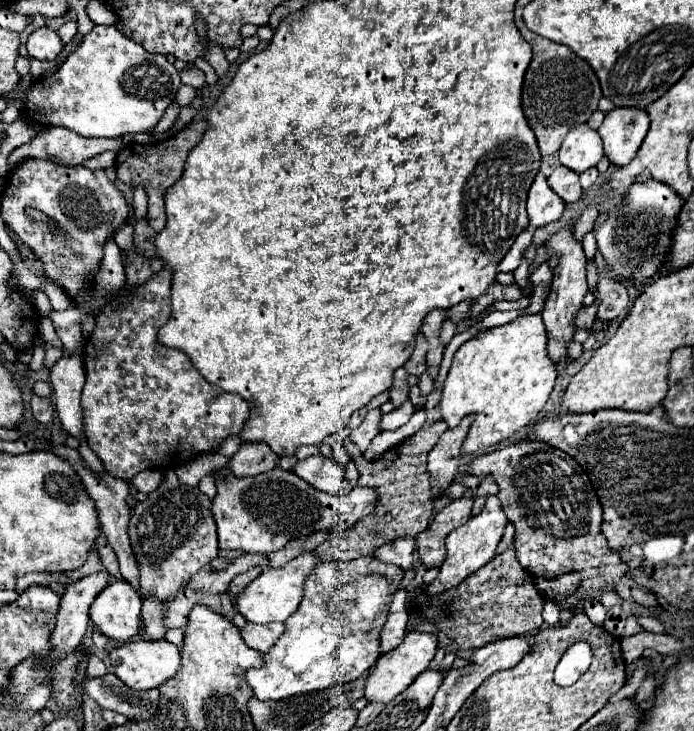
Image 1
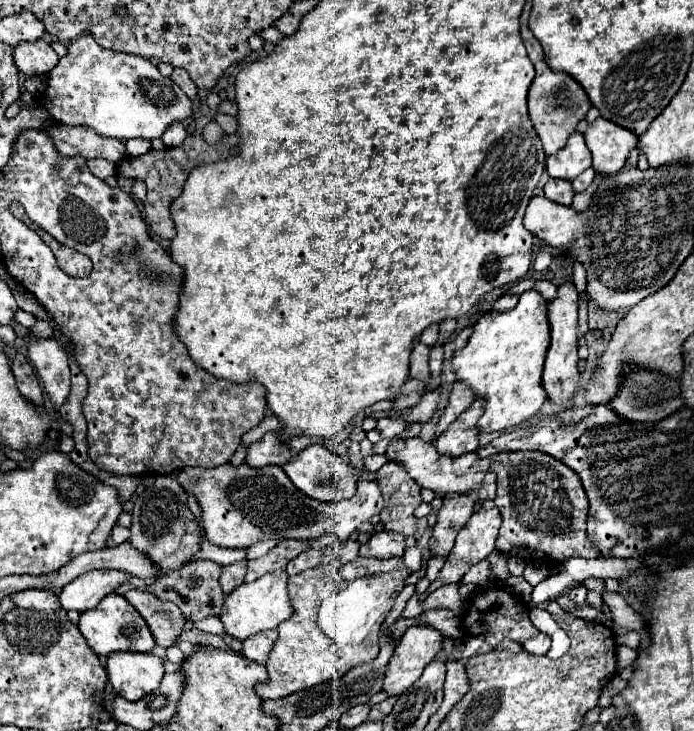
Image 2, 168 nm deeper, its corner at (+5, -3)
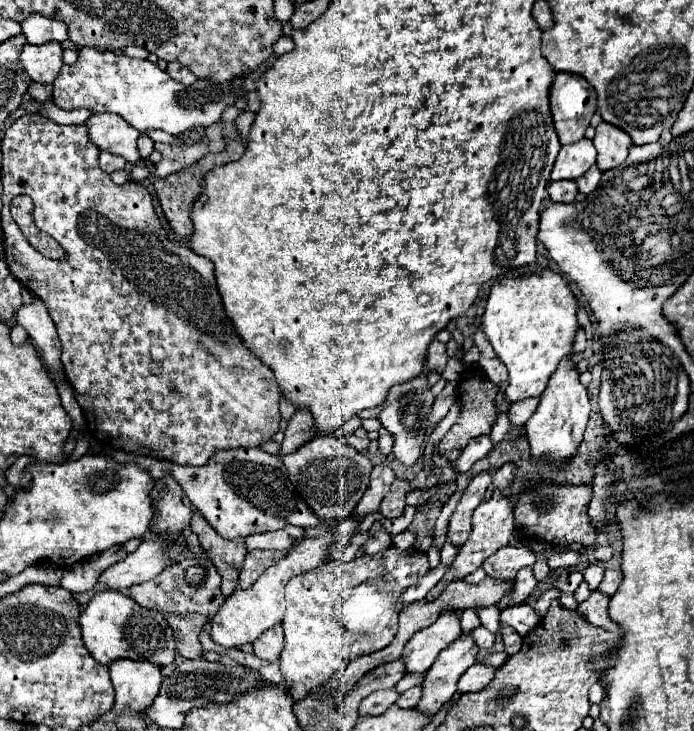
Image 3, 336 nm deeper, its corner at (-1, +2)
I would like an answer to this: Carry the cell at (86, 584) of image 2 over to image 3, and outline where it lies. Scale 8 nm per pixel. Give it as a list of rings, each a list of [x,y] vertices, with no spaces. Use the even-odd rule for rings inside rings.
[[[162,538],[144,540],[132,554],[126,556],[126,560],[120,560],[114,566],[106,568],[100,574],[98,584],[108,586],[110,590],[124,590],[154,578],[168,564],[172,564],[172,560],[164,556],[166,546],[168,542]]]

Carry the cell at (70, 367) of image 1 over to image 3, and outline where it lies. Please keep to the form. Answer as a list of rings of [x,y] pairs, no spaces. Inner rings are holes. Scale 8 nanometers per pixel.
[[[36,298],[32,304],[24,304],[20,308],[20,312],[16,314],[16,322],[18,322],[18,326],[22,326],[28,332],[28,336],[34,342],[34,346],[38,348],[48,372],[60,380],[66,380],[64,366],[60,360],[60,354],[62,354],[60,338],[56,334],[54,322],[52,322],[44,302],[40,302]]]

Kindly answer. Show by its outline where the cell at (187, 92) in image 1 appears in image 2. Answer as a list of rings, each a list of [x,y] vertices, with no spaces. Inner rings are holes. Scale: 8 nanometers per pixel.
[[[174,123],[164,135],[162,135],[162,141],[166,147],[176,147],[176,145],[182,145],[186,139],[186,129],[184,129],[184,123]]]

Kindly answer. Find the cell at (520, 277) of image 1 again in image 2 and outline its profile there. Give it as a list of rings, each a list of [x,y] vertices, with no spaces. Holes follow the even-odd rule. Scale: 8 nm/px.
[[[524,291],[514,309],[506,313],[486,311],[472,327],[468,345],[454,353],[454,375],[486,401],[486,413],[480,417],[480,431],[506,431],[538,413],[546,401],[542,389],[542,367],[550,347],[548,301],[538,291]]]

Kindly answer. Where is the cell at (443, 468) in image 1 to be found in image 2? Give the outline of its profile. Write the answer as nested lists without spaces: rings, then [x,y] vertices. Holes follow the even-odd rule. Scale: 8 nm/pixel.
[[[482,399],[474,401],[470,409],[462,411],[456,421],[448,425],[446,431],[436,439],[436,449],[438,453],[450,453],[450,455],[464,455],[470,451],[478,449],[478,419],[482,417],[484,403]]]

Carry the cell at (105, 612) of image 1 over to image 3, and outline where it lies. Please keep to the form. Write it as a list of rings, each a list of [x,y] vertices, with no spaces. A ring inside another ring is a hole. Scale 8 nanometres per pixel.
[[[102,590],[90,600],[86,610],[80,614],[80,628],[86,648],[100,664],[112,664],[118,658],[132,658],[166,666],[172,664],[176,656],[174,634],[164,616],[136,604],[130,596],[116,590]]]

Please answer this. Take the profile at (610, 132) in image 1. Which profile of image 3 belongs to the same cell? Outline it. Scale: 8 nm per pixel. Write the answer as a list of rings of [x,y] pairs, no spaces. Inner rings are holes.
[[[600,122],[596,128],[594,146],[598,150],[596,164],[604,172],[626,162],[632,140],[628,134],[622,132],[622,128],[616,128],[614,124],[608,124],[608,122]]]

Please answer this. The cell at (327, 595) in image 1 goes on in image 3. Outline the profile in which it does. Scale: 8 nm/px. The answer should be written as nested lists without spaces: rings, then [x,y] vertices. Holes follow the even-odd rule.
[[[396,546],[376,556],[356,556],[352,562],[328,560],[312,572],[294,576],[286,584],[288,610],[282,620],[284,626],[284,650],[280,656],[280,672],[286,680],[286,688],[294,698],[304,698],[310,690],[326,684],[338,670],[346,668],[352,660],[364,654],[372,654],[388,646],[398,628],[398,612],[402,610],[402,594],[408,586],[414,586],[430,570],[424,552],[410,548],[400,550]]]

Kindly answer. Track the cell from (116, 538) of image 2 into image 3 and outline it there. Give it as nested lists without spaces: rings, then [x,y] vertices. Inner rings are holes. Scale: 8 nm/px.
[[[112,546],[112,548],[96,554],[94,558],[88,558],[80,564],[74,564],[70,570],[64,572],[60,586],[74,592],[74,594],[92,590],[96,586],[96,580],[98,580],[100,572],[106,570],[108,566],[124,560],[126,554],[128,552],[124,550],[124,546]]]

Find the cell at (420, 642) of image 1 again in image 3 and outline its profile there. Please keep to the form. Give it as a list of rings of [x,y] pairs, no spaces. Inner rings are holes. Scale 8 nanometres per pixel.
[[[444,610],[438,620],[416,632],[408,644],[404,646],[402,660],[408,674],[426,674],[428,668],[434,664],[436,656],[452,644],[452,640],[460,638],[460,620],[458,614]]]

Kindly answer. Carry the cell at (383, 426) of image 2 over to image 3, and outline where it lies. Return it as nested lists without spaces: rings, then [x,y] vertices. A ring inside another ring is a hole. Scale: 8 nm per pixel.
[[[380,428],[380,430],[378,430],[378,434],[380,434],[380,438],[378,438],[378,442],[380,442],[380,452],[386,456],[386,454],[390,454],[390,452],[392,452],[394,436],[392,436],[386,428]]]

